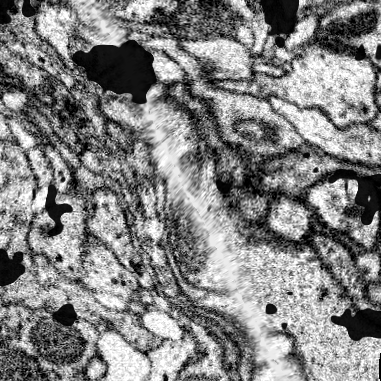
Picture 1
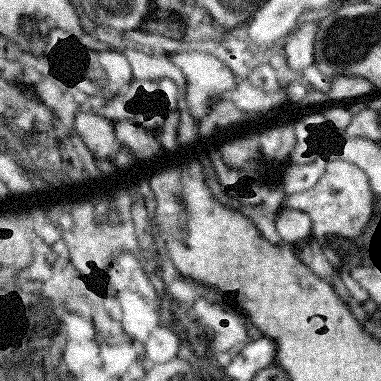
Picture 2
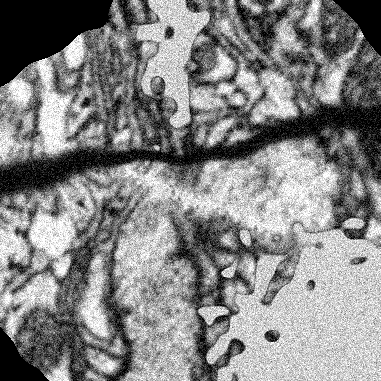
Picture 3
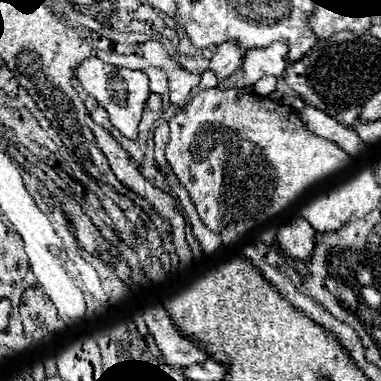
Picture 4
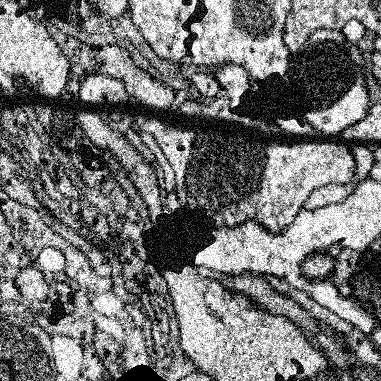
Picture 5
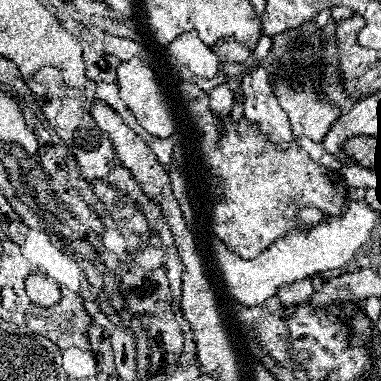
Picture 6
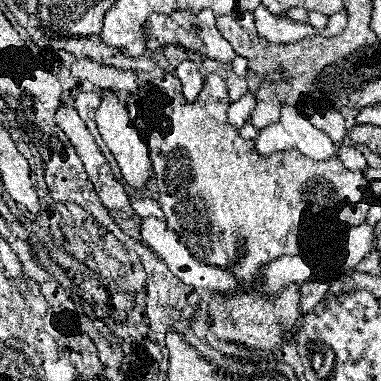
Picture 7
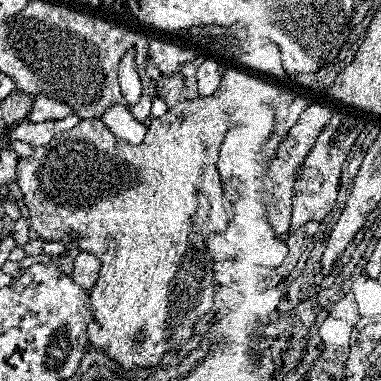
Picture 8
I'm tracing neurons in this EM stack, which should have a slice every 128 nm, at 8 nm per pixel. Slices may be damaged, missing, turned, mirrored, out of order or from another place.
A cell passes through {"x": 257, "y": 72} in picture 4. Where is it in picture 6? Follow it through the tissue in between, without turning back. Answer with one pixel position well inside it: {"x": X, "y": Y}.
{"x": 197, "y": 56}

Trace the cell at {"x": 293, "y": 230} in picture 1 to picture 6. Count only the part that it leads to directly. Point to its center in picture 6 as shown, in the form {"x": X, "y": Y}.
{"x": 299, "y": 292}

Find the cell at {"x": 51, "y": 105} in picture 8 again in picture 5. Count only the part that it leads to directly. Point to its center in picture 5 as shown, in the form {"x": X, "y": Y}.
{"x": 327, "y": 85}

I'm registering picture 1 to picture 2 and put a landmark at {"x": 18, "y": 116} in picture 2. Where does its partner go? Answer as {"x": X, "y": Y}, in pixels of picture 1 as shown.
{"x": 20, "y": 96}

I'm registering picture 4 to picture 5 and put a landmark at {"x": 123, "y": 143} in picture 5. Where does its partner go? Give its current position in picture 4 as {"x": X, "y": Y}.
{"x": 152, "y": 202}

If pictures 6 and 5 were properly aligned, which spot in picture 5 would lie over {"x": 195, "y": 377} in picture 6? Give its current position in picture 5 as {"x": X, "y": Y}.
{"x": 173, "y": 370}

